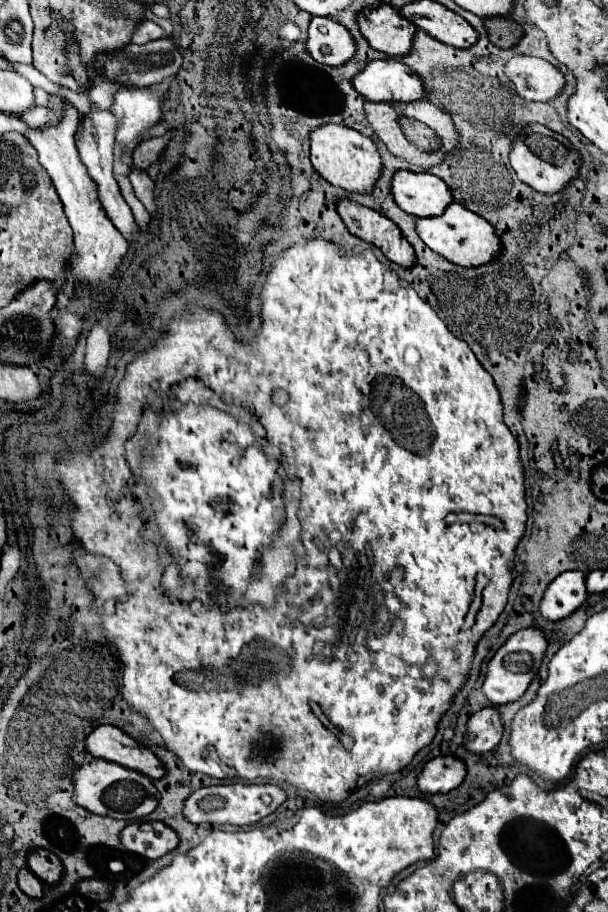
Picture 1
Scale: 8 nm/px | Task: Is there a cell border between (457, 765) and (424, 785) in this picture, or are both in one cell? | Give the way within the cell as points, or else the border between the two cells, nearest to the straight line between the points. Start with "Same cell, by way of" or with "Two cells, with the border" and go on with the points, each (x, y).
Same cell, by way of (443, 781)

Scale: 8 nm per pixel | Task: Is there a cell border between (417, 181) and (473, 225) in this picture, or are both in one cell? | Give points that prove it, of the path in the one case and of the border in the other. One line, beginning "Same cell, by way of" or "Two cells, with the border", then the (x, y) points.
Two cells, with the border (414, 217), (428, 218), (431, 216), (441, 216), (445, 208), (448, 208), (448, 205), (454, 201)

